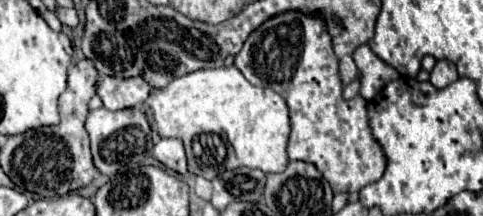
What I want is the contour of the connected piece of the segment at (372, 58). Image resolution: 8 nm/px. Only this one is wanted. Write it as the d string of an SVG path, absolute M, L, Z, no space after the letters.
M362 44L354 50L354 62L358 66L358 72L362 74L362 86L360 96L366 100L372 100L388 80L394 80L398 72L394 68L388 68L372 50L368 44Z

